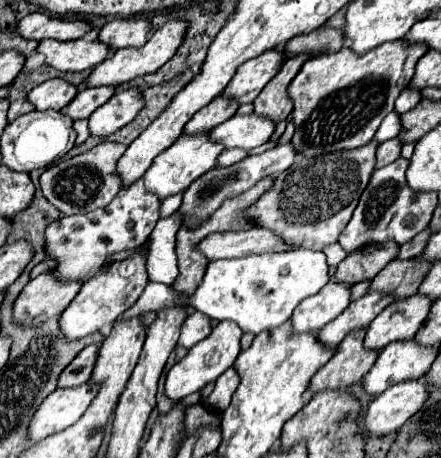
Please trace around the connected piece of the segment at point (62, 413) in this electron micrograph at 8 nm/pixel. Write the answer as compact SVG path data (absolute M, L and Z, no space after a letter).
M84 382L76 388L58 388L52 392L42 406L38 408L38 414L34 414L34 420L30 422L28 436L32 442L40 442L46 436L60 432L86 412L94 396L98 394L98 384Z

